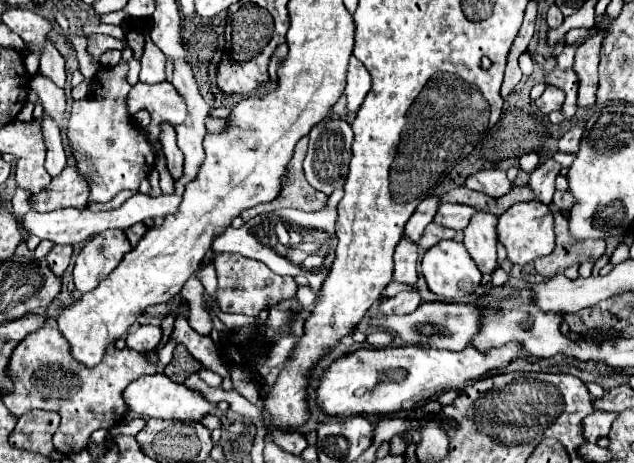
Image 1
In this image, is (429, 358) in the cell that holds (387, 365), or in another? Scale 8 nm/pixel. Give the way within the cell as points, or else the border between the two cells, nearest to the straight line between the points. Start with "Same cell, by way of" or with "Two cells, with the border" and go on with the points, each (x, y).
Same cell, by way of (407, 363)

